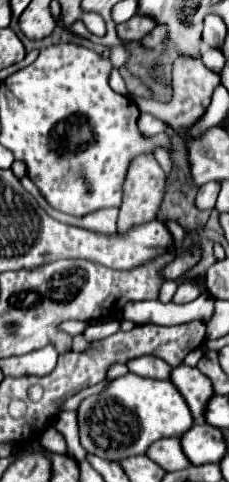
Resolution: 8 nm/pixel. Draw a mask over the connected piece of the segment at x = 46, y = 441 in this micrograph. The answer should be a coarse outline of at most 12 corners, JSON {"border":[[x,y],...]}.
{"border":[[49,426],[41,435],[47,450],[67,455],[62,434]]}

